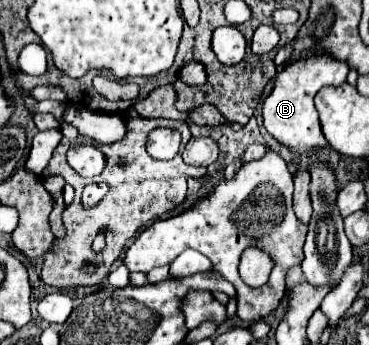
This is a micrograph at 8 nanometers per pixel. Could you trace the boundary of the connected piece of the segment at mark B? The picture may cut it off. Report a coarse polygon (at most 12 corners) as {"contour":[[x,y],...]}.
{"contour":[[325,54],[283,68],[263,102],[265,130],[297,156],[327,146],[315,94],[349,66]]}

